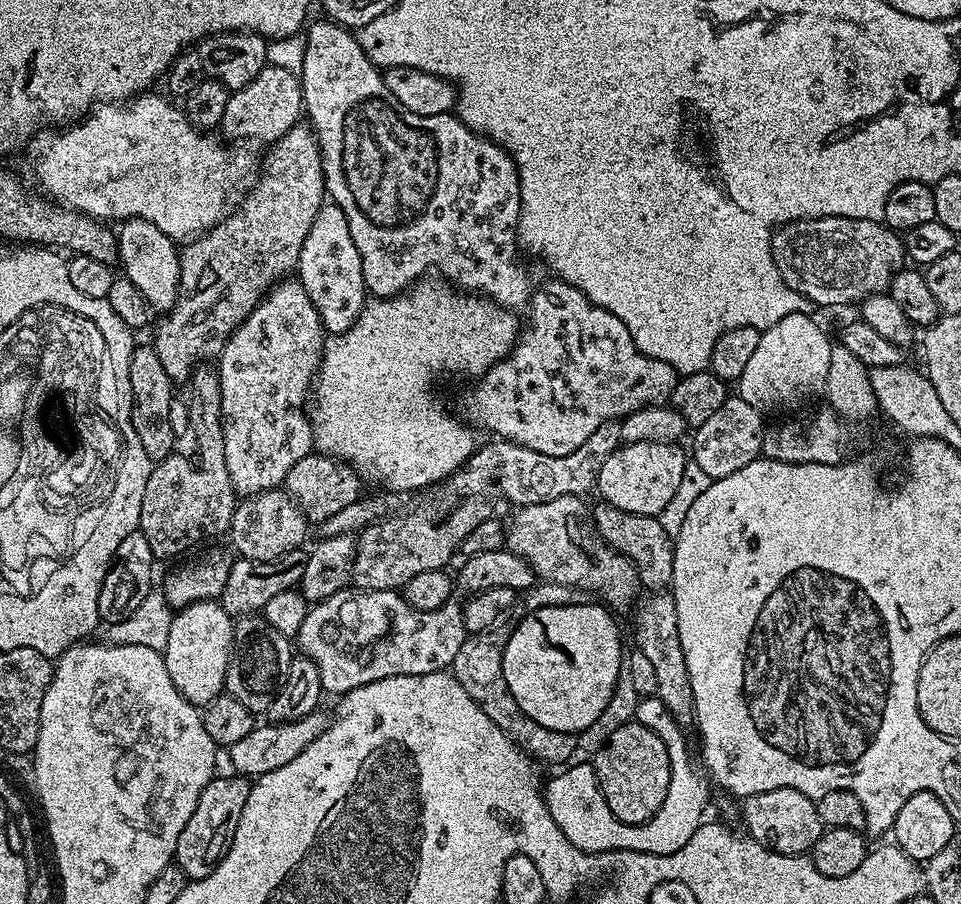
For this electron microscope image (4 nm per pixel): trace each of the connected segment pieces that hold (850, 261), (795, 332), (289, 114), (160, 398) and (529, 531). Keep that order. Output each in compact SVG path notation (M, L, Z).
M837 216L793 220L780 225L772 233L772 257L786 284L813 305L856 304L872 293L883 293L891 285L893 276L906 264L903 239L887 224L878 220L855 220Z
M795 312L786 314L782 322L774 322L774 326L763 329L758 338L758 347L755 348L754 354L749 359L746 370L742 370L738 381L738 395L754 410L761 414L768 412L784 412L780 414L796 414L801 411L807 400L812 400L816 395L824 392L824 387L830 374L830 350L833 341L828 340L828 336L811 320L808 312Z
M268 64L250 82L250 86L242 86L242 90L231 93L226 102L226 114L222 114L219 131L229 141L248 142L257 140L263 146L271 146L277 140L301 123L304 112L304 92L300 88L300 78L297 73Z
M150 344L137 345L130 360L131 410L128 419L135 434L138 435L142 450L154 464L167 461L164 459L171 454L176 445L170 421L170 406L174 401L172 388L174 388L174 381L163 369L162 360L158 358L155 347Z
M563 496L541 504L526 504L515 509L512 521L506 524L506 547L509 552L518 554L536 572L541 581L549 585L574 586L583 592L599 598L609 609L631 609L642 592L640 575L628 557L611 544L605 542L597 532L590 508L578 496Z

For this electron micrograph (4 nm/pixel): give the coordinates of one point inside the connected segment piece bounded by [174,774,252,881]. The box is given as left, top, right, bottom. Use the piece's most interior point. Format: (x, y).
(206, 839)

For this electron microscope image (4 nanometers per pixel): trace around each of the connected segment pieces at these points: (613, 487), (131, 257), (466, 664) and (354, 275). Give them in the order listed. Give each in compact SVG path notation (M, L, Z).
M666 442L621 443L614 454L602 462L602 470L598 470L595 491L600 492L599 499L630 514L659 517L660 512L666 510L666 502L674 498L682 477L690 467L689 457L680 447L679 443Z
M136 217L121 223L117 231L117 257L123 266L125 279L134 282L142 291L151 309L167 313L177 302L180 288L180 255L177 243L164 234L158 226L145 219Z
M495 631L478 632L475 634L465 635L462 642L462 650L458 650L458 654L454 658L450 672L456 677L456 681L460 683L466 690L466 694L470 698L474 698L474 702L483 712L490 718L490 722L494 722L505 732L505 734L516 741L523 751L527 752L535 761L541 765L544 764L560 764L556 766L564 766L571 761L574 754L574 746L576 745L577 733L575 732L555 732L549 728L542 727L538 722L534 722L534 718L530 718L518 706L518 702L514 702L514 694L510 694L510 690L506 686L506 678L502 674L502 658L504 657L504 638L501 634L494 634Z
M326 202L318 210L318 218L314 218L314 226L310 226L306 242L302 242L296 272L310 302L314 302L318 310L325 333L339 334L350 330L364 309L366 289L362 258L358 254L358 246L354 246L354 238L350 238L350 222L337 204Z

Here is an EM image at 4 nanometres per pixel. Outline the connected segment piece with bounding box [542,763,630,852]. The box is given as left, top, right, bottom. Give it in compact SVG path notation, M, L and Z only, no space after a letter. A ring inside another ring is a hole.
M572 764L565 767L552 781L543 785L544 801L550 810L550 818L558 822L558 830L566 834L566 838L578 850L583 852L621 852L630 850L630 840L622 840L620 830L622 822L613 818L600 820L602 814L602 799L599 784L593 776L593 765ZM565 771L565 772L564 772Z

